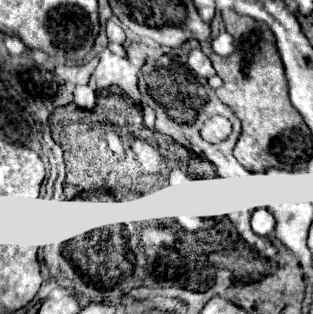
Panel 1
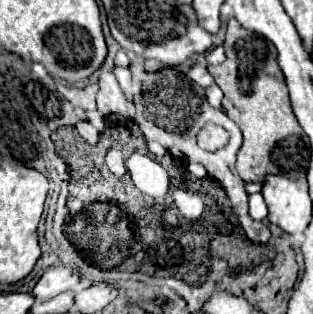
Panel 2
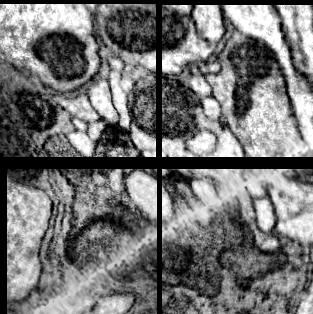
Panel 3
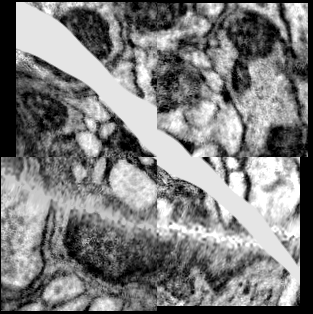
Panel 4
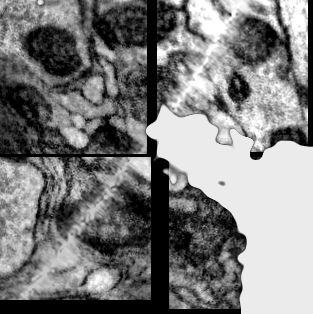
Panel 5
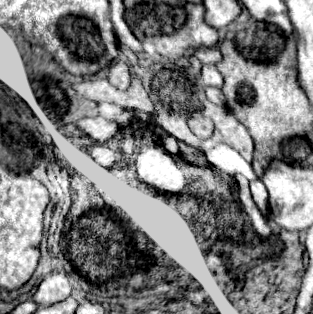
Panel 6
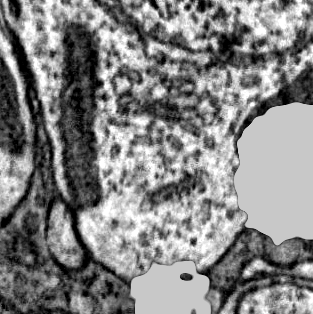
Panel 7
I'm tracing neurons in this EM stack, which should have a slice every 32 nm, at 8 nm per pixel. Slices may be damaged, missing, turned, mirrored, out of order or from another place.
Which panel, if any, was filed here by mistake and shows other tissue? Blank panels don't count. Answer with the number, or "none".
7

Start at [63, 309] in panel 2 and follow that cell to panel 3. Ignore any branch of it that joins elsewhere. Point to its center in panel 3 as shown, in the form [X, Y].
[66, 313]

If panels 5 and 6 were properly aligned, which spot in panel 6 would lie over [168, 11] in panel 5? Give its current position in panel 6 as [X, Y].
[185, 4]

